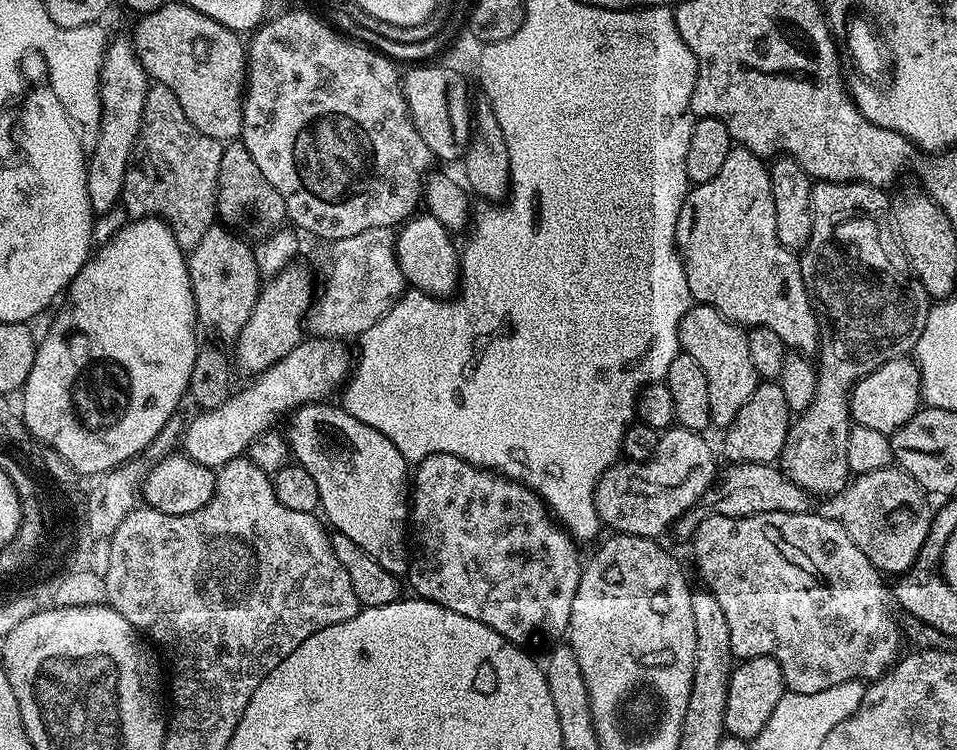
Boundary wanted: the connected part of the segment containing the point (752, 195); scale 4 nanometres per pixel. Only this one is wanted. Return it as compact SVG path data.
M732 147L730 154L726 154L726 163L722 165L722 170L718 170L718 174L714 174L714 178L710 178L710 182L695 185L689 191L688 197L682 202L682 210L678 214L678 226L676 227L676 249L680 252L680 261L684 263L686 282L690 286L690 294L695 303L705 304L714 310L718 310L718 314L722 314L730 322L739 324L745 329L751 330L763 326L774 330L774 334L778 334L778 338L782 338L785 349L795 350L800 354L812 354L820 347L818 322L806 286L802 282L797 253L793 249L782 246L782 242L778 242L778 230L774 222L774 194L770 186L768 169L769 165L761 157L754 155L748 148Z

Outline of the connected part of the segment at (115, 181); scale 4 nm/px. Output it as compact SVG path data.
M127 35L126 37L120 36L117 40L109 39L104 49L104 61L100 71L100 132L96 135L96 144L91 148L86 160L90 206L93 213L107 214L121 203L126 170L132 159L132 148L136 144L136 136L140 133L140 123L144 117L149 87L150 77L140 64L133 41Z

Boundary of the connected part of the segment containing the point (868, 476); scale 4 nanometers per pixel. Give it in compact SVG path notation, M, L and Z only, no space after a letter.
M899 466L876 469L857 475L842 493L838 519L850 534L854 546L870 558L881 574L903 574L918 558L922 542L930 530L933 505L928 505L929 493Z

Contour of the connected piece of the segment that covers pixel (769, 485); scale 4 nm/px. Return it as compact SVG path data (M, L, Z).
M732 464L719 473L718 479L704 495L702 508L713 516L753 516L754 514L770 514L771 512L807 512L809 511L810 494L802 486L798 486L789 476L784 475L779 467L771 464Z

